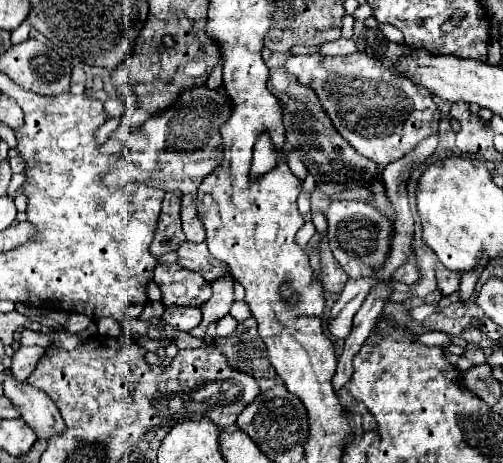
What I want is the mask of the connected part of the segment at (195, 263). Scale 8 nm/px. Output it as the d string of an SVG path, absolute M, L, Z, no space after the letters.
M184 242L180 244L180 250L176 250L178 256L178 264L198 272L206 282L214 282L220 276L228 274L228 266L218 262L216 258L212 258L212 254L208 254L208 246L202 244L192 244L192 242Z

